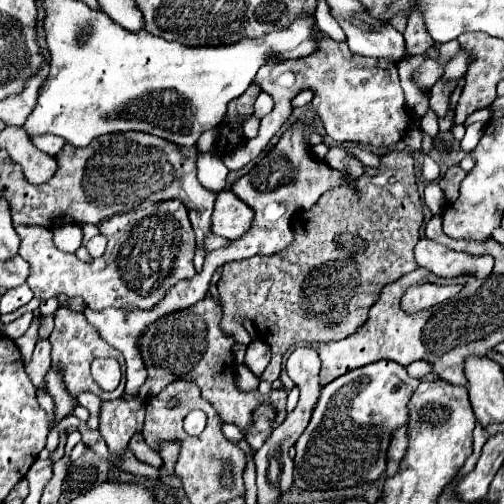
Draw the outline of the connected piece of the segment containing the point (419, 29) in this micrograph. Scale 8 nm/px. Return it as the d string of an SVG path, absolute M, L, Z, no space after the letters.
M419 12L409 16L403 36L405 36L405 44L407 44L409 54L423 54L429 46L433 46L433 40L429 38L429 34L425 30L425 24L423 24L423 18Z

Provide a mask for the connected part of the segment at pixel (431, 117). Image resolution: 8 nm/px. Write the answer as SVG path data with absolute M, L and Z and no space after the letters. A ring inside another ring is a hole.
M427 110L425 116L421 118L421 128L423 132L427 132L429 136L437 136L439 128L437 128L437 114L433 110Z

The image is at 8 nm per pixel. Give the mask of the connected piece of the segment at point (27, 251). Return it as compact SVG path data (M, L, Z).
M179 200L159 202L157 210L147 216L127 212L103 220L99 230L107 236L107 250L101 258L91 262L83 262L75 254L61 252L53 244L53 232L45 230L43 226L21 224L15 226L15 230L21 238L19 256L31 266L27 284L39 300L67 294L81 296L93 310L103 310L107 306L151 308L173 284L195 276L195 232L189 224L187 210Z

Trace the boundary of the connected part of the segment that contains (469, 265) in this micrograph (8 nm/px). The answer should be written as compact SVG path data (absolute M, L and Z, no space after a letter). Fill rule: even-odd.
M421 238L415 246L415 262L443 278L473 276L474 273L476 278L486 278L492 271L494 258L447 250L429 238Z

